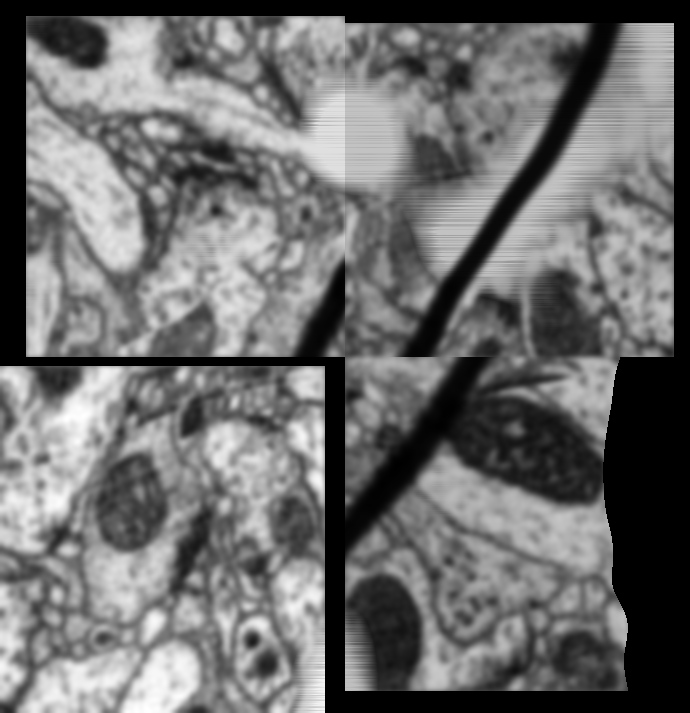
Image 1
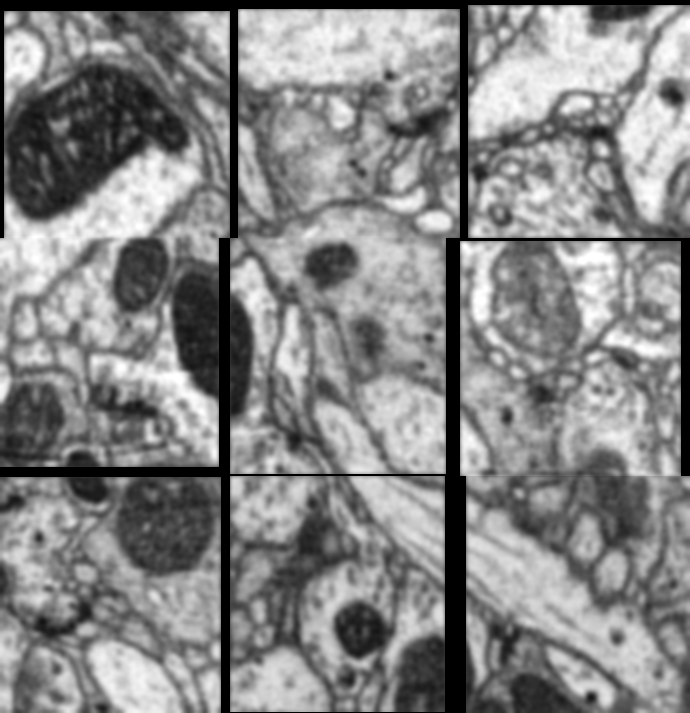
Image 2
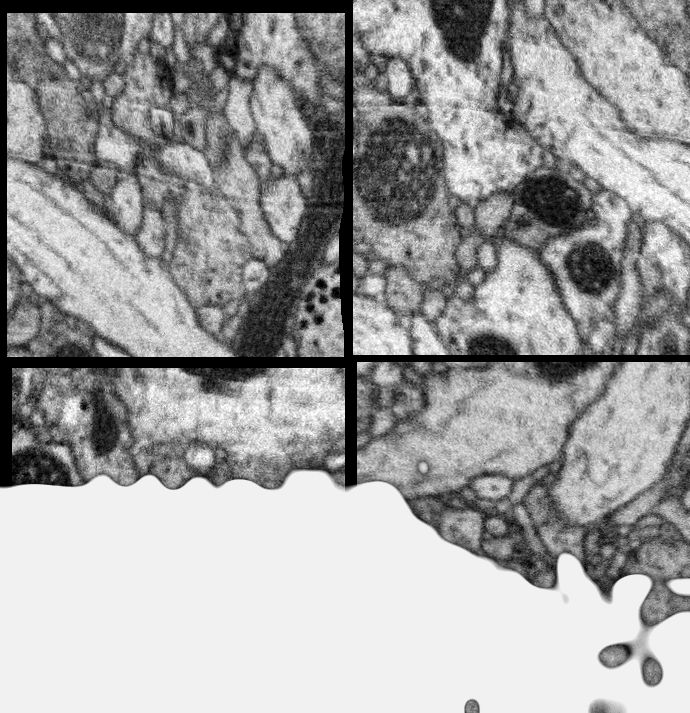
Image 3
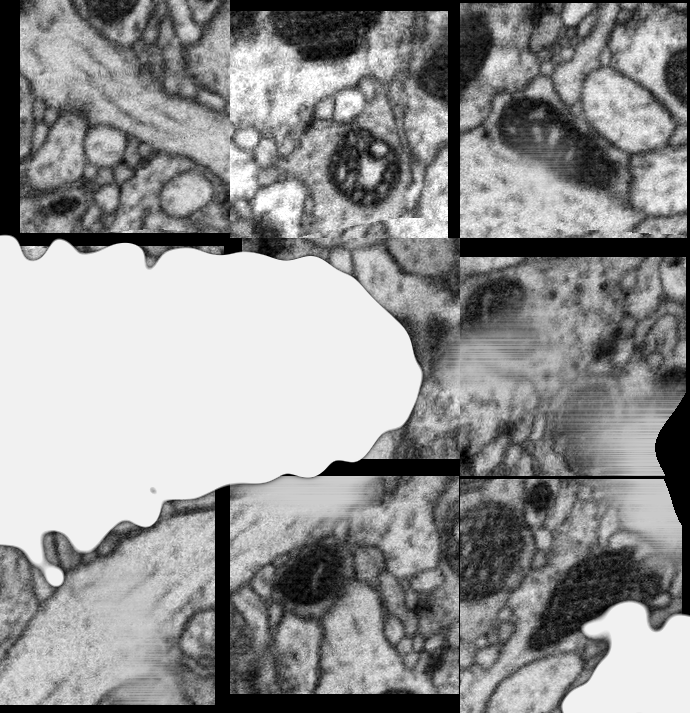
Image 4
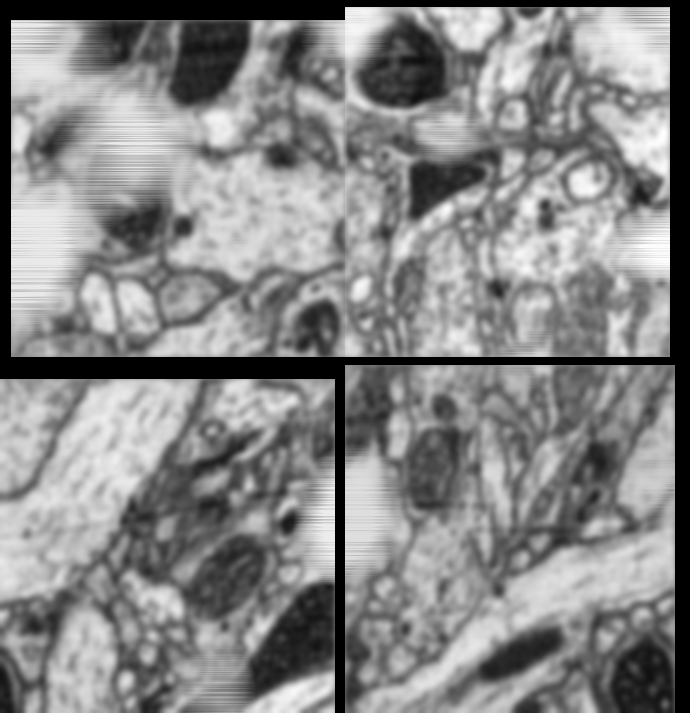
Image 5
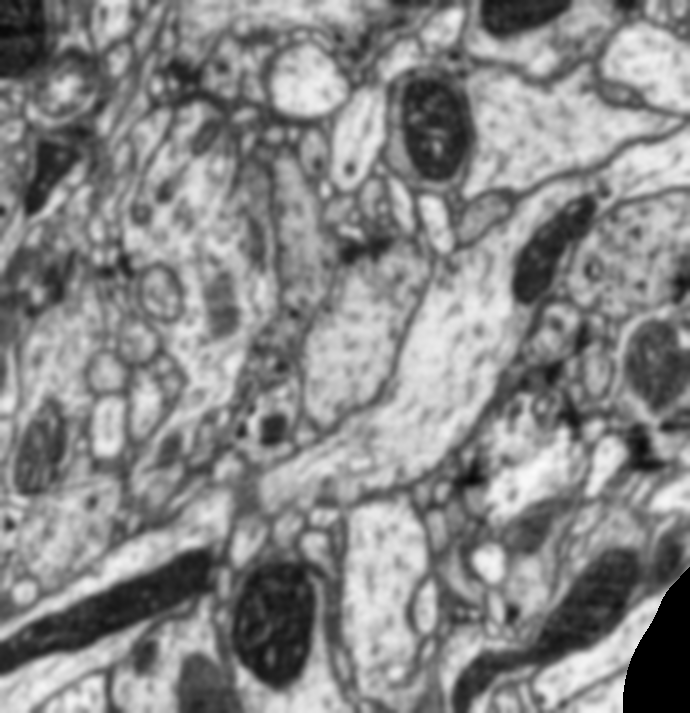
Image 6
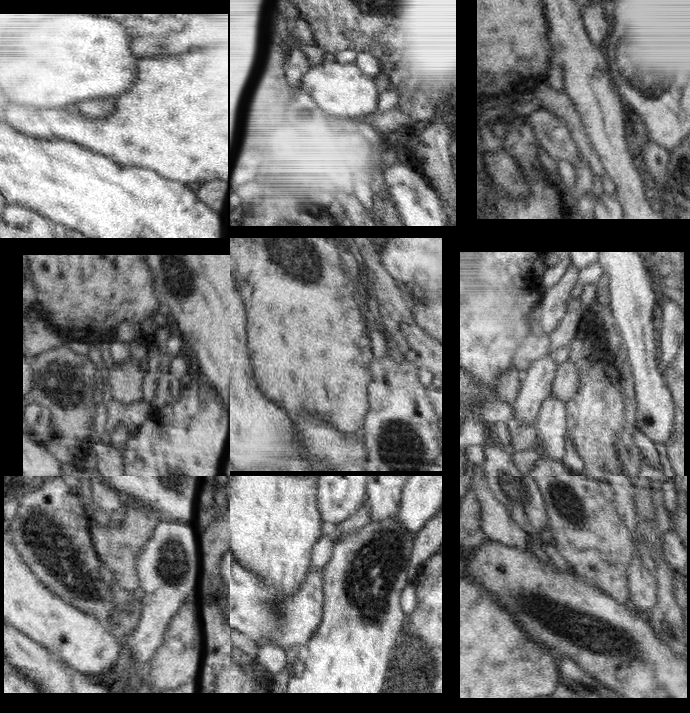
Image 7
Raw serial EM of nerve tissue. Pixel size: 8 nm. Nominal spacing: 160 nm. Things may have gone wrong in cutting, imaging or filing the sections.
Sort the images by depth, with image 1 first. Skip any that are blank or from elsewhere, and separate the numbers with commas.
1, 2, 3, 4, 5, 6, 7

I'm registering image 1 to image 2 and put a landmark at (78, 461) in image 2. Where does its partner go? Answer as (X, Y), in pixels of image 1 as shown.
(201, 402)

